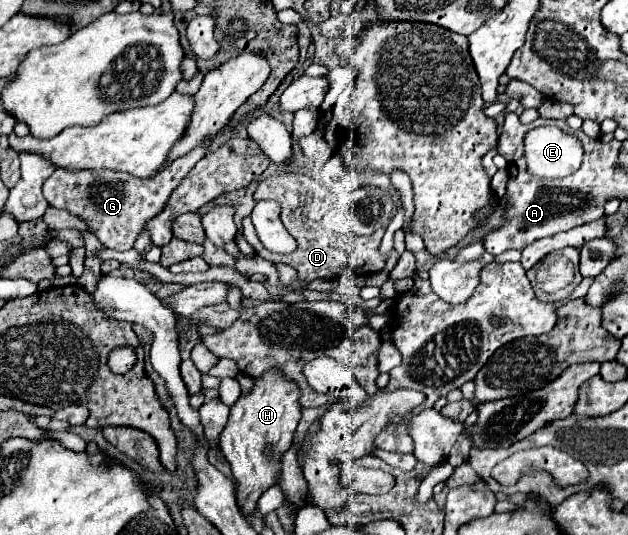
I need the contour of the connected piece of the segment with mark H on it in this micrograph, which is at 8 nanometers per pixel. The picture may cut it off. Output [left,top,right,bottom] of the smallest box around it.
[219,370,301,516]

